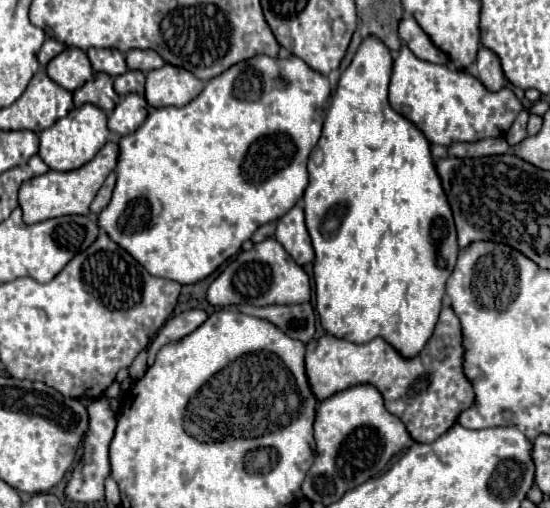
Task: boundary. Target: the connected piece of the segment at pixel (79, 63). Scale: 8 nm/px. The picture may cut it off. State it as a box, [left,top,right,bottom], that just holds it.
[47,47,93,91]

